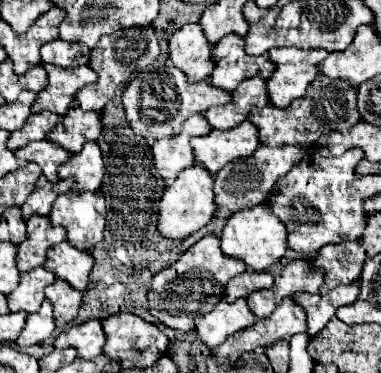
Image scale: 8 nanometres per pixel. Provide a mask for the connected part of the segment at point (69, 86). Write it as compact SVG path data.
M42 64L40 66L48 72L48 84L46 84L46 90L38 92L34 104L32 104L32 112L38 114L38 112L44 112L44 110L50 110L50 112L56 112L56 114L66 114L72 100L74 100L74 94L86 86L86 84L92 84L98 76L92 68L88 66L78 66L78 68L58 68L54 64Z

